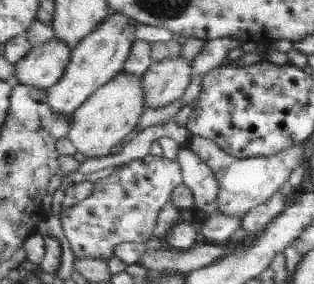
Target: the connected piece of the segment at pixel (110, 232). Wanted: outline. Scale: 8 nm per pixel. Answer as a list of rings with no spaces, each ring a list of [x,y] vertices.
[[[147,154],[99,178],[89,197],[59,213],[76,258],[93,257],[109,261],[115,256],[117,245],[149,241],[155,235],[161,210],[172,202],[173,192],[184,184],[182,173],[177,159],[172,161],[164,156]]]

